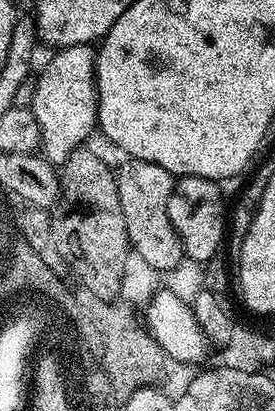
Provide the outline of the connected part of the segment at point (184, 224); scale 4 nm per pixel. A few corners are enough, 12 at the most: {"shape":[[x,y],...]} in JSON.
{"shape":[[179,177],[168,200],[182,253],[205,264],[228,234],[213,178]]}

